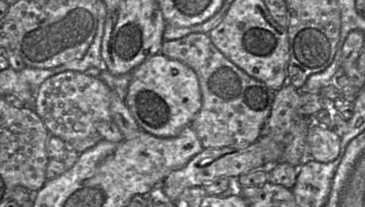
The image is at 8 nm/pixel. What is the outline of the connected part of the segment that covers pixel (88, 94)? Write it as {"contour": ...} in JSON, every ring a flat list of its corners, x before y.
{"contour":[[64,71,47,78,39,87,33,103,33,110,41,118,50,135,63,140,67,145,83,140,96,131,96,123,111,121,111,89,101,80,86,75,84,72]]}

